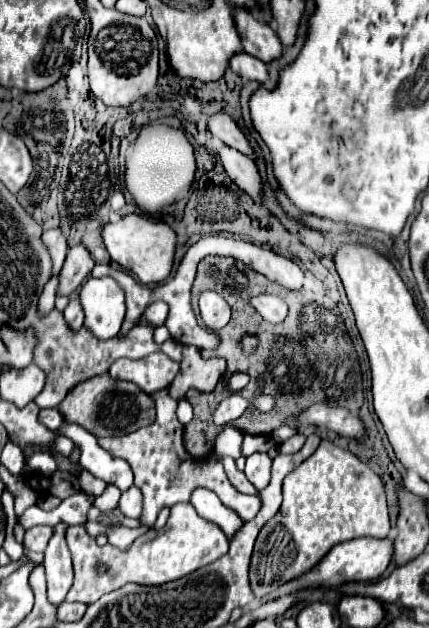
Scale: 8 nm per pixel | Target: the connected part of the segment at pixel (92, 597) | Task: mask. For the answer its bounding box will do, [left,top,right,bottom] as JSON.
[66,502,228,604]

